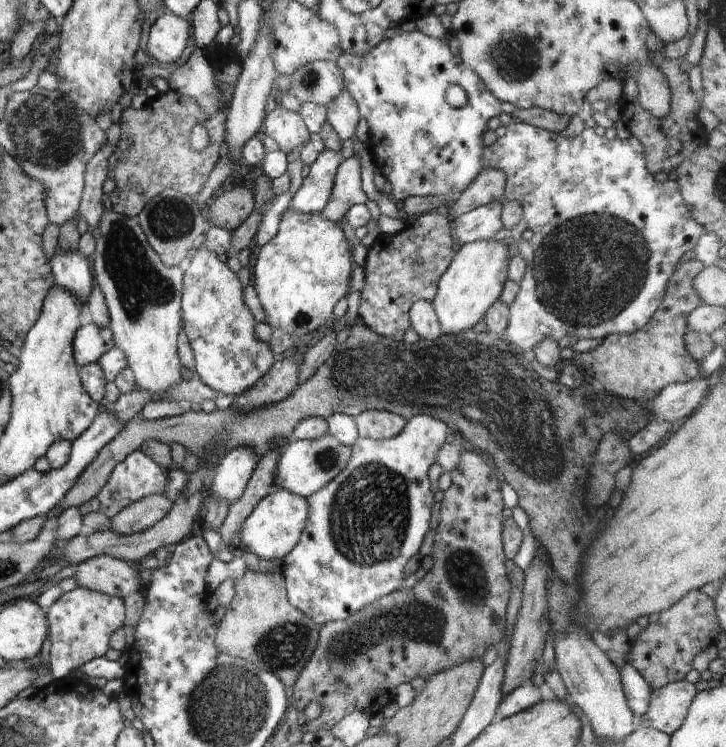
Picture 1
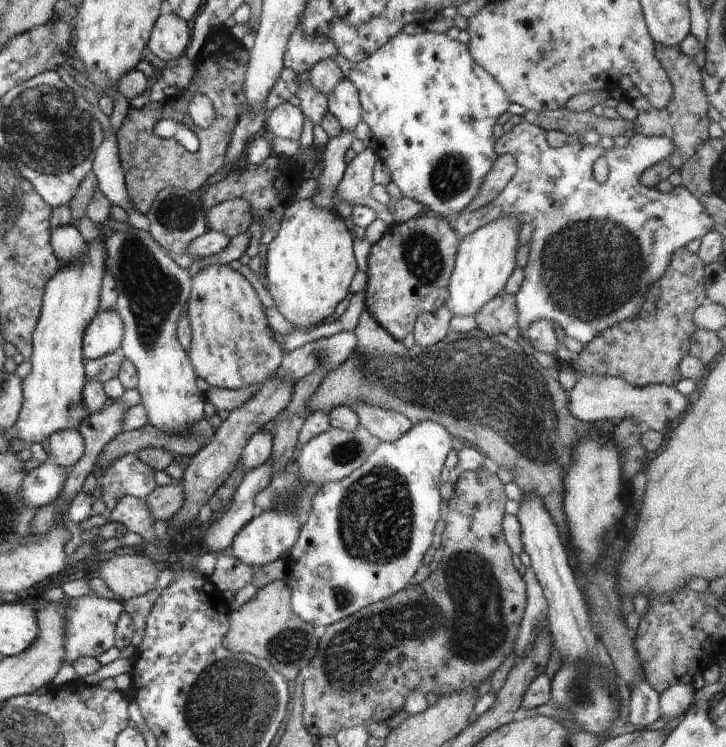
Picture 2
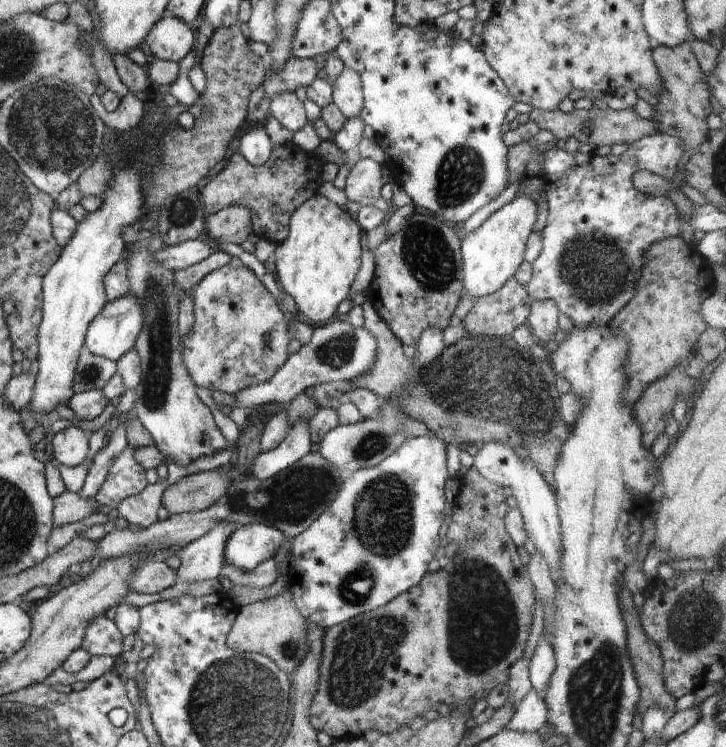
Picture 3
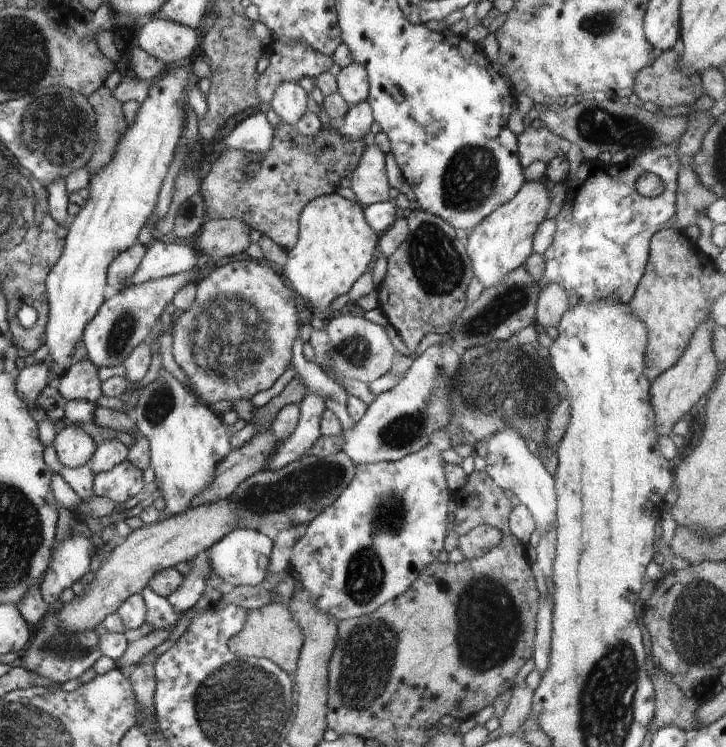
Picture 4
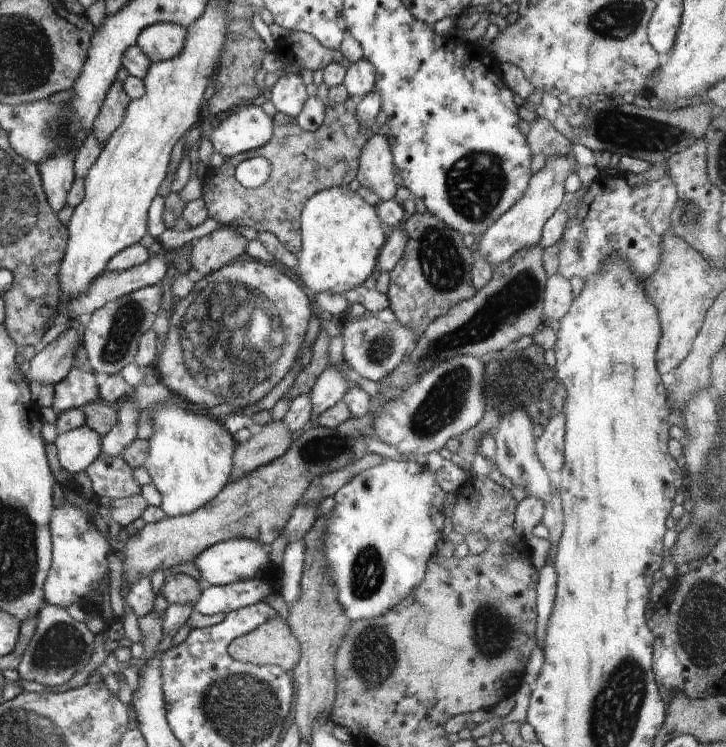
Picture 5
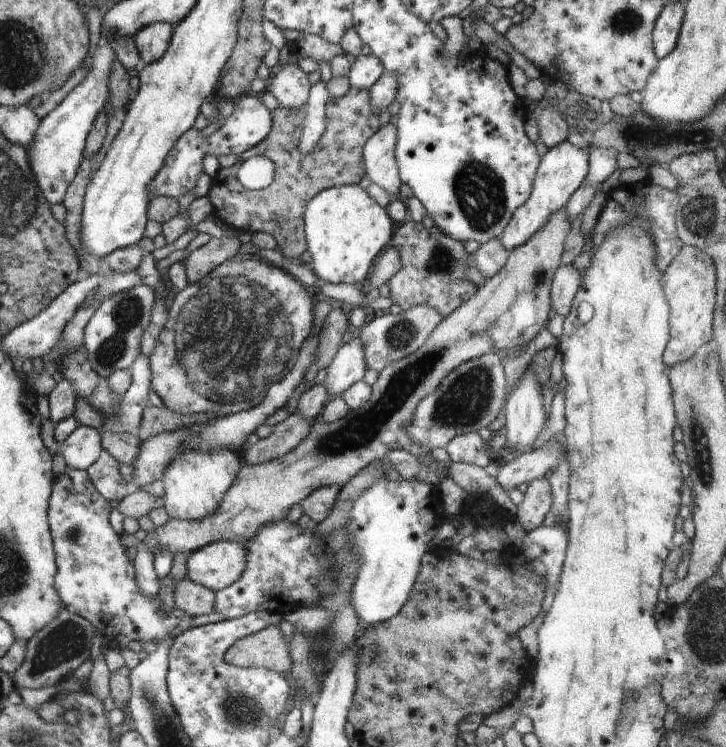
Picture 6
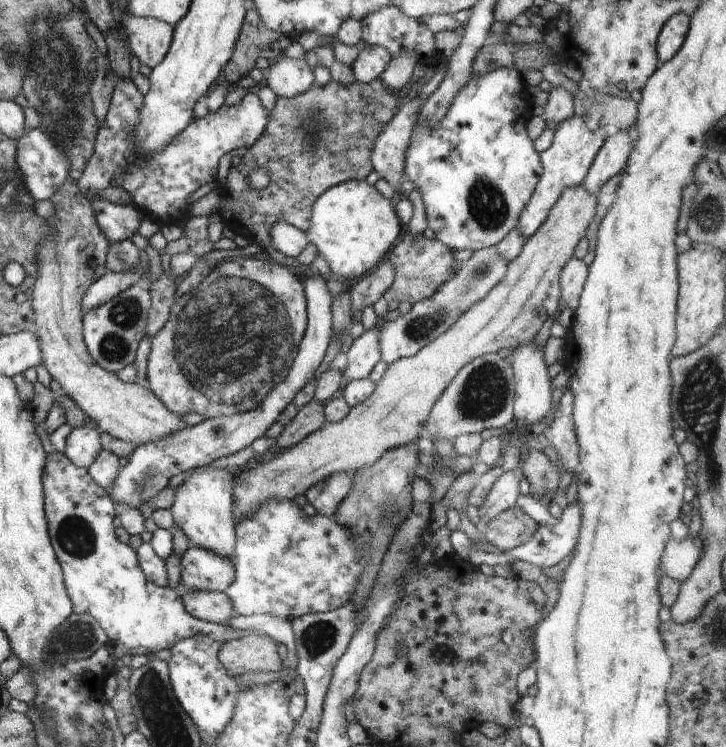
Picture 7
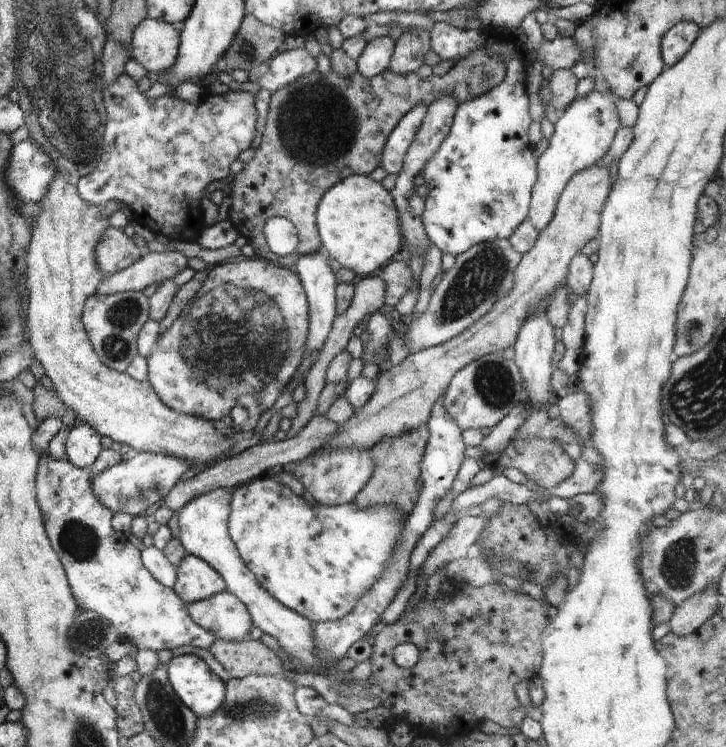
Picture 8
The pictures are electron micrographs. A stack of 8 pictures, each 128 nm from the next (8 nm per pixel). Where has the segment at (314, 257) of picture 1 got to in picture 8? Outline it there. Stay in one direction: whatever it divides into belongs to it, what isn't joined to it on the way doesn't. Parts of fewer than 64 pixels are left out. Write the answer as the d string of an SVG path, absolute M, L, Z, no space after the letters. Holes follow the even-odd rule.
M350 175L329 188L317 206L321 246L356 275L368 276L403 253L399 214L392 195L369 175Z

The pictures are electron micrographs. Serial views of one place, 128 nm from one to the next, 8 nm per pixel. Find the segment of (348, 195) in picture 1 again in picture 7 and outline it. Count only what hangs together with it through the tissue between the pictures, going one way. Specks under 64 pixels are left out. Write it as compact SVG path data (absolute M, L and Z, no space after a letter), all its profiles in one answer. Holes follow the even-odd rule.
M445 67L445 69L438 72L427 83L420 85L419 89L399 108L398 112L393 116L393 119L382 127L374 143L374 148L371 152L373 170L378 173L379 178L386 180L386 182L389 182L392 186L400 186L405 179L405 154L413 137L414 122L417 120L421 106L436 88L438 88L447 70L448 68Z

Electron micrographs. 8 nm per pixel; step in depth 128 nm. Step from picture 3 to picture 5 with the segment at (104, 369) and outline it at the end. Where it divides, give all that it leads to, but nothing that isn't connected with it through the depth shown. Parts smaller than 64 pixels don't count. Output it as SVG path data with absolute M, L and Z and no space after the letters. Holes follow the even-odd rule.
M72 368L64 380L55 384L52 410L58 416L65 410L80 409L98 399L100 380L93 373Z

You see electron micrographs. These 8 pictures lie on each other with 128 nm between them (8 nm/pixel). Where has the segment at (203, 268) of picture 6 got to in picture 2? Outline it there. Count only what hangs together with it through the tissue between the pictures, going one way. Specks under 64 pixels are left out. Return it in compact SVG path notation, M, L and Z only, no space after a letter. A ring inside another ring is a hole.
M244 198L220 202L206 210L206 214L209 229L226 234L228 239L249 230L254 216L250 202Z

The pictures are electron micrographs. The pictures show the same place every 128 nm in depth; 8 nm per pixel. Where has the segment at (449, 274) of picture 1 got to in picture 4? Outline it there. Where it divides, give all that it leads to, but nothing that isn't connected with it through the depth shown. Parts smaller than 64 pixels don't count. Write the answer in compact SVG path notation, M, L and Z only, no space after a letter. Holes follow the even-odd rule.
M538 180L526 181L514 194L512 200L496 208L476 228L469 231L465 248L470 258L474 279L478 280L484 288L492 288L503 280L506 274L523 266L533 254L534 232L545 220L549 206L550 192L546 183L538 182Z

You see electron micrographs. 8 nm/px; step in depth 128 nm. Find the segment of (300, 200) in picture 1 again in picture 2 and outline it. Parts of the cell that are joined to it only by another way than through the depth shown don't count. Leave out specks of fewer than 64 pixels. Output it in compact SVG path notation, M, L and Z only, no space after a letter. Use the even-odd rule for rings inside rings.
M343 131L340 136L331 138L326 144L320 156L322 171L316 179L318 189L310 198L316 206L326 208L326 210L334 209L334 192L344 175L347 166L344 158L353 140L355 138L352 133Z

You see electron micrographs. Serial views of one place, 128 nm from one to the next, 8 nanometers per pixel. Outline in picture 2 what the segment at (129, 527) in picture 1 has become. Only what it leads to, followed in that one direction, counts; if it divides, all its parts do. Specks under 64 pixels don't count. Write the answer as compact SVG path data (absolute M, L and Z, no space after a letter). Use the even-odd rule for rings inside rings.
M174 481L168 486L158 484L146 497L148 514L152 520L168 521L180 508L184 506L184 492L182 492L182 481Z

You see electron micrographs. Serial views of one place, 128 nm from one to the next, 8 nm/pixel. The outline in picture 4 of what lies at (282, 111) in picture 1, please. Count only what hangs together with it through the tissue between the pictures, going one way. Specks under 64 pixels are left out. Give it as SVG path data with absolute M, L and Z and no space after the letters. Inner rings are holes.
M284 82L274 92L271 109L281 118L282 123L296 125L308 111L308 95L300 84Z

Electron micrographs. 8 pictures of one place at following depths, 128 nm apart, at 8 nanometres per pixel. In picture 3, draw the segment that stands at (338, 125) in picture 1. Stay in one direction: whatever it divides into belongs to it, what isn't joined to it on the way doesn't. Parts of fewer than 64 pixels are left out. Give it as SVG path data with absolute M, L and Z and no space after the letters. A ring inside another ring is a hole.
M344 68L332 86L332 102L342 112L346 120L360 117L363 108L363 94L360 76Z

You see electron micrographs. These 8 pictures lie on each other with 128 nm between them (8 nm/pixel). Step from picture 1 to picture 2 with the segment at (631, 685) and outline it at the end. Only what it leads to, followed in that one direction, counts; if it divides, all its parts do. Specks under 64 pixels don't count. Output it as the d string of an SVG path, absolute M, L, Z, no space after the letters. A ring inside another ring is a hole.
M638 679L630 690L628 720L636 728L650 726L660 719L660 698L658 692L645 679Z

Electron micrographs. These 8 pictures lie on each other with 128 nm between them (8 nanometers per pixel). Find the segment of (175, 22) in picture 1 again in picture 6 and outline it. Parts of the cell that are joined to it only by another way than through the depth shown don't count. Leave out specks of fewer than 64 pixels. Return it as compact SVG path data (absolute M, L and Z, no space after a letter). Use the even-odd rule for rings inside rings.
M154 23L144 26L133 38L143 64L161 60L170 48L174 26Z

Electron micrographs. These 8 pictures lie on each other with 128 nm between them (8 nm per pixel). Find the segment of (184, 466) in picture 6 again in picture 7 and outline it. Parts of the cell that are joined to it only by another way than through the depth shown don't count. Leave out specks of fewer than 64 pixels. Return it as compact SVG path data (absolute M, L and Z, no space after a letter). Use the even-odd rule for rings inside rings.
M207 466L193 471L186 482L175 490L173 505L169 508L173 521L191 544L215 555L235 560L235 520L233 515L233 484L235 476L229 468L213 470Z

